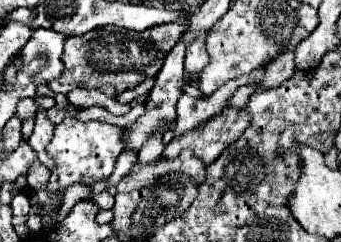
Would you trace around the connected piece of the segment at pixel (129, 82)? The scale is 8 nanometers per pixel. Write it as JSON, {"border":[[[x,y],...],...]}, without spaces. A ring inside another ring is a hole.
{"border":[[[187,21],[181,25],[157,25],[157,29],[145,29],[143,33],[121,29],[121,27],[99,27],[83,35],[69,37],[67,51],[63,53],[63,73],[47,85],[55,93],[69,93],[75,87],[97,89],[109,97],[137,87],[145,77],[155,77],[165,61],[165,53],[185,31]]]}

